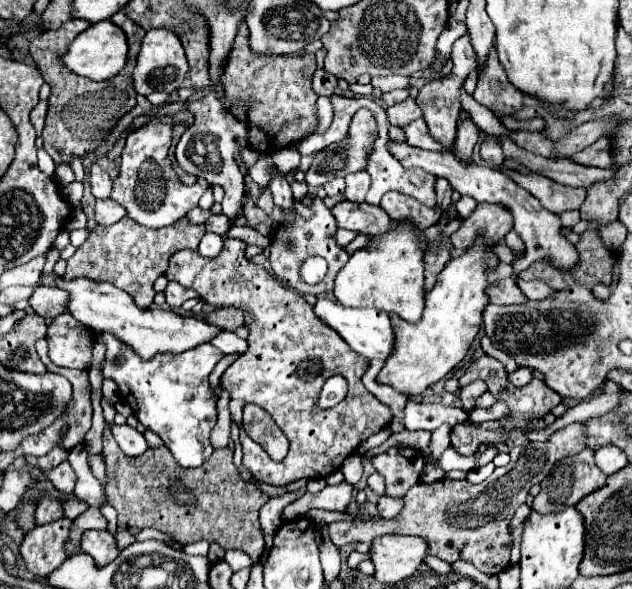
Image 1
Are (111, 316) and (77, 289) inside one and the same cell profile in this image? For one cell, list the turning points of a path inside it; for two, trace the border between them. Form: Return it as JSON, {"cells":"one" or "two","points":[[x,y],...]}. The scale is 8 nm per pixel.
{"cells":"one","points":[[95,300]]}

